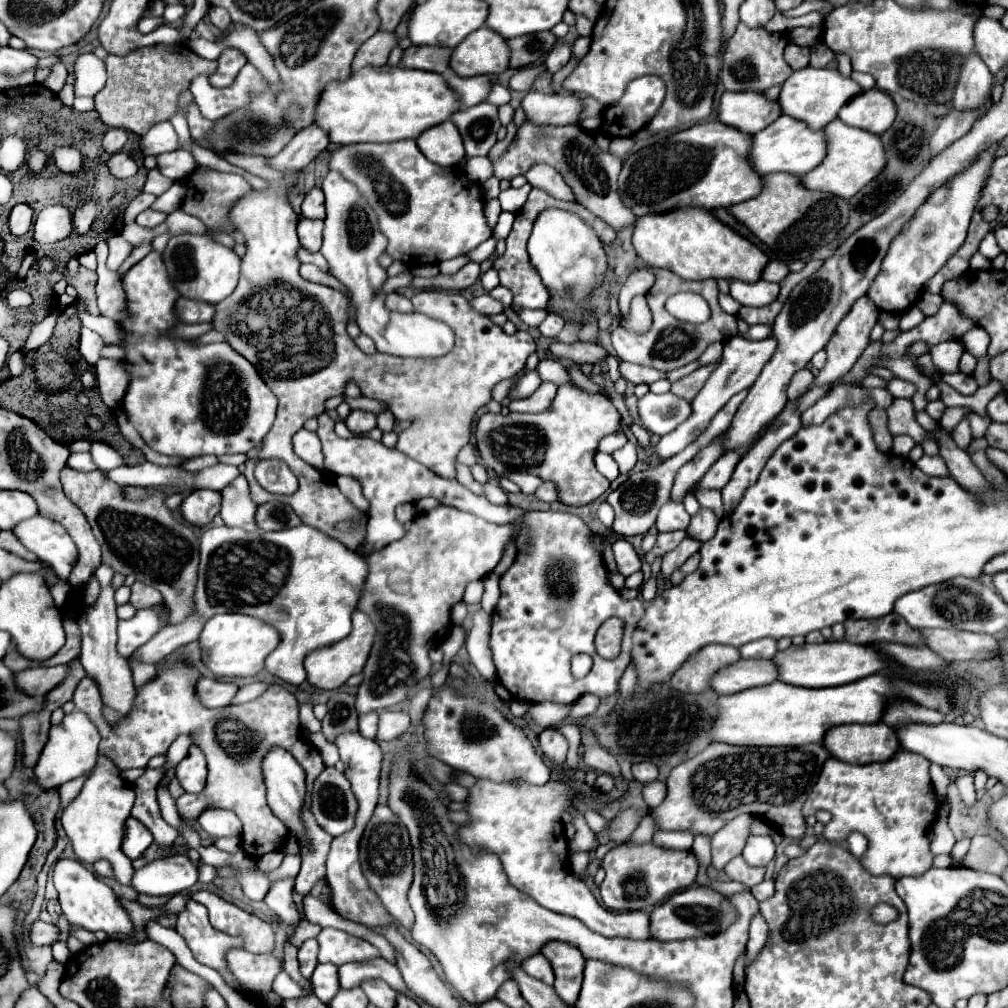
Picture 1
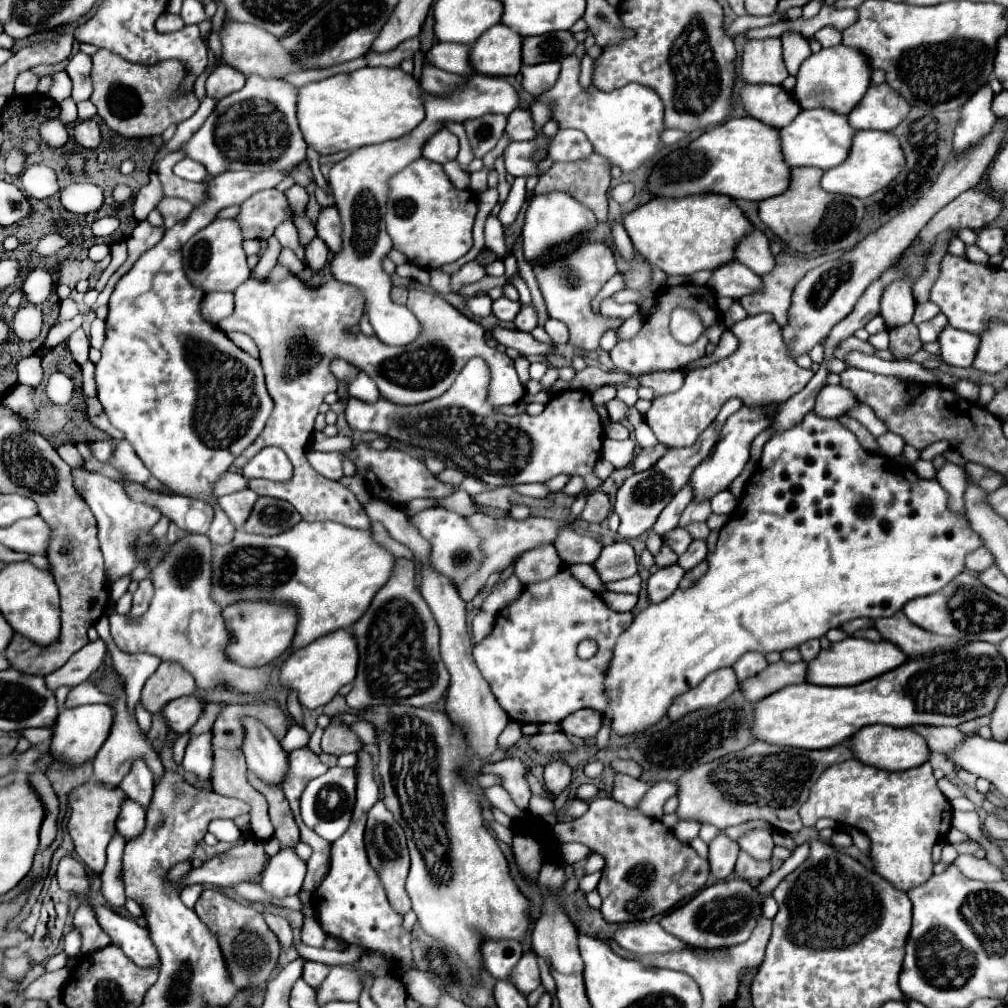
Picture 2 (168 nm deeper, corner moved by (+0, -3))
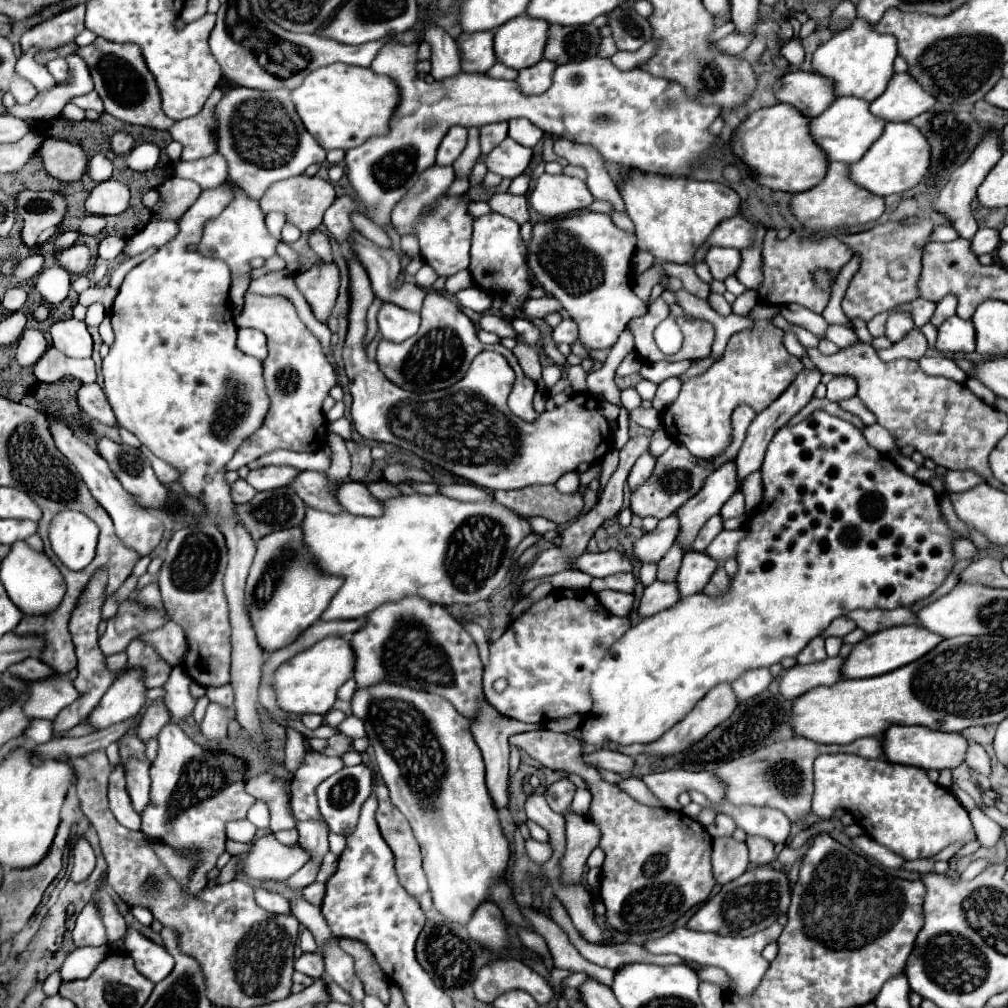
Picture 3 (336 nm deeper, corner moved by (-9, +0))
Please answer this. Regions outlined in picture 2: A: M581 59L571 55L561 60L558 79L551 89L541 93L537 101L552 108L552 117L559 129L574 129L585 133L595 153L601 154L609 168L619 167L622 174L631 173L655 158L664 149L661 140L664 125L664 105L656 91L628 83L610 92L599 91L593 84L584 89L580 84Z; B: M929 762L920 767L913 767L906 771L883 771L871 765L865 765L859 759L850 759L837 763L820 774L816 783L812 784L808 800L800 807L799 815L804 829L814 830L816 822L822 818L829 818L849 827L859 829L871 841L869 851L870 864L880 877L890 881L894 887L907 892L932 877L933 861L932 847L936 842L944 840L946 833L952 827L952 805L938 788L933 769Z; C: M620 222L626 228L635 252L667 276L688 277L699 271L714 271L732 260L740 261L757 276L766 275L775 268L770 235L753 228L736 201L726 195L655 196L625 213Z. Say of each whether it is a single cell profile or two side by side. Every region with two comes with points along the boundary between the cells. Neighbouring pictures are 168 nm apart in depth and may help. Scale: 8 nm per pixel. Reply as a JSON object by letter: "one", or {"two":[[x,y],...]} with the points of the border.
{"A":"one","B":"one","C":{"two":[[753,228],[735,246],[735,259]]}}

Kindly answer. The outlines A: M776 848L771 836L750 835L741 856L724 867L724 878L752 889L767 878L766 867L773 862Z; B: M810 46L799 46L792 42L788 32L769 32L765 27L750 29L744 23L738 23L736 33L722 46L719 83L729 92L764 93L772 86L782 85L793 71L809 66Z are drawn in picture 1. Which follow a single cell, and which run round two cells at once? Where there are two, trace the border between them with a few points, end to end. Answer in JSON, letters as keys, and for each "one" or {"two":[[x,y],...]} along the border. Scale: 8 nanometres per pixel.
{"A":{"two":[[741,854],[749,865],[763,866],[765,868]]},"B":{"two":[[791,42],[784,49],[783,57],[793,70]]}}

